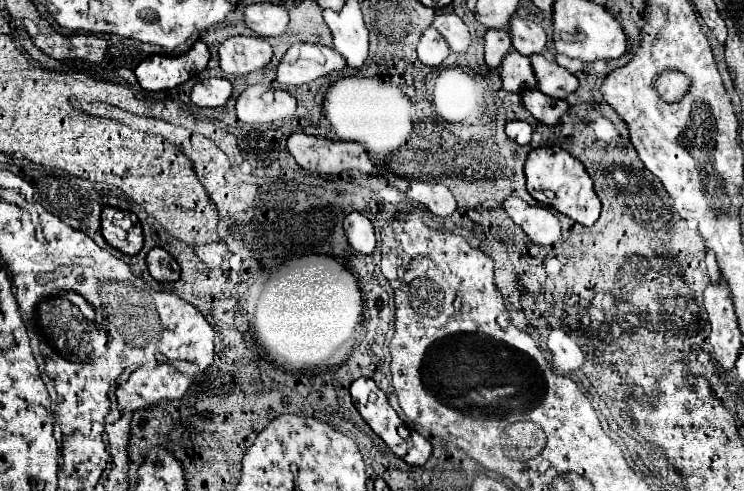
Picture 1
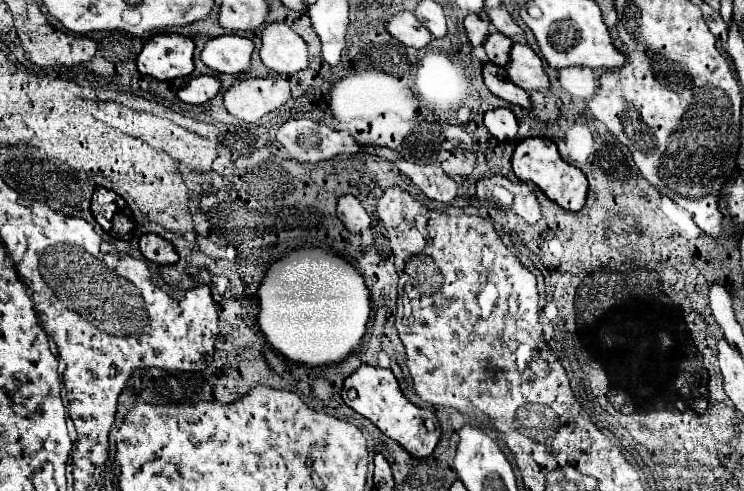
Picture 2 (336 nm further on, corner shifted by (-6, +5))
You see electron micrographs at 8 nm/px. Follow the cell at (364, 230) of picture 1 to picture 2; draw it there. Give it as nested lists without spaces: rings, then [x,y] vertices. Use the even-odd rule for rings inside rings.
[[[351,194],[339,198],[337,216],[345,224],[345,228],[353,234],[359,234],[371,226],[371,216],[365,212],[363,204]]]

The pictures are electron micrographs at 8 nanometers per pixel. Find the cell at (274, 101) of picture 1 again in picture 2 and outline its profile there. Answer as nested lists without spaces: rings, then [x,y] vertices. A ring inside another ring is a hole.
[[[275,76],[239,80],[223,94],[227,112],[245,122],[255,122],[257,118],[277,110],[289,98],[289,82]]]

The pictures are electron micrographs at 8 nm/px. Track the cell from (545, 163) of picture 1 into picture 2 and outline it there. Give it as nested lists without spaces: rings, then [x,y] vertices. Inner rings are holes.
[[[525,138],[525,140],[517,142],[517,148],[513,152],[513,172],[517,174],[519,180],[533,182],[535,186],[539,186],[543,194],[547,194],[553,202],[557,202],[561,208],[565,208],[569,212],[579,212],[587,202],[589,182],[587,182],[585,174],[577,166],[573,166],[561,158],[553,140]]]

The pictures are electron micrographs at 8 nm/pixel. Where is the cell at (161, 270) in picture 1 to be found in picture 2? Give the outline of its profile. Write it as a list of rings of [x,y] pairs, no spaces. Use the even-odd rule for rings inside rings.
[[[143,234],[139,240],[139,250],[141,254],[155,262],[155,264],[177,264],[179,256],[173,248],[173,244],[159,234]]]

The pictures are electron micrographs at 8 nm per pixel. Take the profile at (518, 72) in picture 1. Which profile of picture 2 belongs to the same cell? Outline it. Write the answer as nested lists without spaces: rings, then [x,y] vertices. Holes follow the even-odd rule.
[[[493,32],[487,40],[485,40],[485,50],[487,50],[487,56],[493,64],[497,66],[507,66],[507,54],[511,52],[511,38],[499,34],[499,32]]]

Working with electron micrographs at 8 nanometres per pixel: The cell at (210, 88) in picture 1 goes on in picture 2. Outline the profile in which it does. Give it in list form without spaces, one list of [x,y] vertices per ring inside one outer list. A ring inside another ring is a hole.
[[[197,76],[191,78],[187,86],[177,90],[179,100],[183,100],[185,104],[205,104],[207,100],[215,98],[221,92],[221,82],[215,76]]]

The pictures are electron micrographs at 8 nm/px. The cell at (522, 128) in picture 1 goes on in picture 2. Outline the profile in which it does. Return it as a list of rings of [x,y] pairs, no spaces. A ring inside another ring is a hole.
[[[495,108],[489,110],[483,118],[487,130],[499,140],[499,142],[511,142],[517,136],[519,120],[509,108]]]

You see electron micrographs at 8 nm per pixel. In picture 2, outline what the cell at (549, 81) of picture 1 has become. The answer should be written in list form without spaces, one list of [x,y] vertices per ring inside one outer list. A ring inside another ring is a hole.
[[[515,44],[511,48],[511,60],[507,66],[509,78],[523,90],[539,90],[547,92],[551,88],[549,76],[543,68],[543,60],[539,54],[527,44]]]

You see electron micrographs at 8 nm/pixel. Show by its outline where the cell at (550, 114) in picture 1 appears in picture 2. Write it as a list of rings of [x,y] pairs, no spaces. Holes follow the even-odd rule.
[[[485,64],[483,66],[483,78],[485,78],[485,84],[487,84],[487,88],[495,94],[495,96],[499,96],[499,98],[503,98],[503,100],[507,100],[507,102],[511,102],[511,104],[519,104],[519,106],[523,106],[523,108],[531,108],[531,98],[529,98],[529,94],[525,92],[525,90],[519,90],[519,86],[515,86],[509,78],[507,78],[507,70],[503,68],[503,66],[495,66],[495,64]]]

